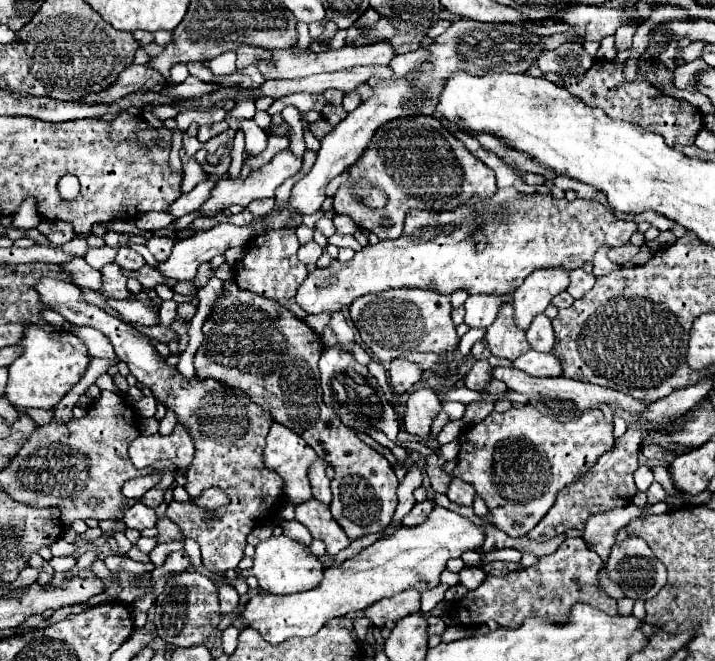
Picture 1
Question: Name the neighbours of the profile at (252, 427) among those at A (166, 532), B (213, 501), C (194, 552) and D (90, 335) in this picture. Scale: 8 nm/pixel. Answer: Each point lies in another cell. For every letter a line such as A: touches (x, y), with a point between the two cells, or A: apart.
A: touches (176, 524)
B: touches (203, 493)
C: touches (200, 549)
D: touches (102, 334)

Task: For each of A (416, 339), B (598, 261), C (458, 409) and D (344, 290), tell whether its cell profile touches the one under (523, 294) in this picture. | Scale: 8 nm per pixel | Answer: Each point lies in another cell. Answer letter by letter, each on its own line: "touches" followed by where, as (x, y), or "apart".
A: apart
B: apart
C: apart
D: touches (537, 270)

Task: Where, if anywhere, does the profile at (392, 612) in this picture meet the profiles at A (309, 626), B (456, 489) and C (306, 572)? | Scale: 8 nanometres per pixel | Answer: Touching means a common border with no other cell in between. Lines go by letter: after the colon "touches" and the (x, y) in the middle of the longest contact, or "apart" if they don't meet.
A: touches (392, 595)
B: apart
C: apart

